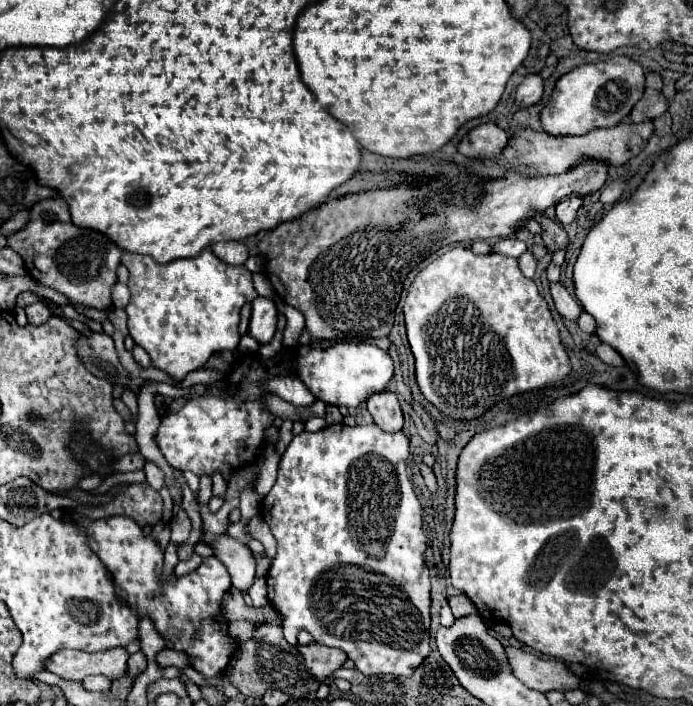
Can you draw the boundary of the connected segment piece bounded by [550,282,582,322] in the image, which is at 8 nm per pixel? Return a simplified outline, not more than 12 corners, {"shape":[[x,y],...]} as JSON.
{"shape":[[560,282],[550,284],[558,314],[576,322],[582,306]]}

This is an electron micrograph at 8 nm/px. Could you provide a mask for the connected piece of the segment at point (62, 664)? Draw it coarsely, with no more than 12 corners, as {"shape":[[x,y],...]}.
{"shape":[[126,648],[62,650],[46,670],[72,682],[88,674],[126,674]]}

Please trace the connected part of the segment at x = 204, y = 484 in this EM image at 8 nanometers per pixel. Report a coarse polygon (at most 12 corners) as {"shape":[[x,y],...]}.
{"shape":[[200,476],[198,502],[206,504],[212,496],[210,476]]}

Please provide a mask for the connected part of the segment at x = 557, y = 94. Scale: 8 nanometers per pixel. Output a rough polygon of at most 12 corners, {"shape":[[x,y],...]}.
{"shape":[[626,56],[560,76],[542,128],[580,136],[616,126],[644,94]]}

